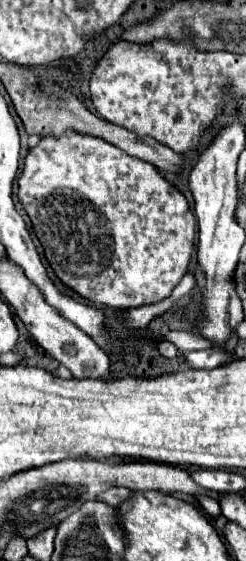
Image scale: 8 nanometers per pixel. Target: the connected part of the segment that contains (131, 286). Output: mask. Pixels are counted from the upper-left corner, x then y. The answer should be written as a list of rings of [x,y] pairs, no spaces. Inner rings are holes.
[[[73,130],[61,134],[59,138],[55,138],[55,136],[41,138],[39,144],[29,150],[29,154],[23,162],[23,174],[19,178],[17,196],[19,196],[27,216],[31,218],[33,232],[39,238],[39,242],[45,250],[45,258],[51,264],[55,276],[85,300],[91,300],[91,302],[101,304],[101,306],[119,308],[119,310],[137,308],[137,306],[143,306],[143,304],[157,304],[157,302],[171,296],[173,288],[179,284],[179,280],[187,272],[187,266],[189,266],[191,254],[193,254],[193,242],[195,242],[195,216],[191,214],[185,196],[173,184],[169,184],[153,164],[129,156],[127,152],[123,152],[117,146],[105,142],[103,138],[95,138],[95,136],[89,136],[89,134],[79,134],[79,132],[73,132]]]

